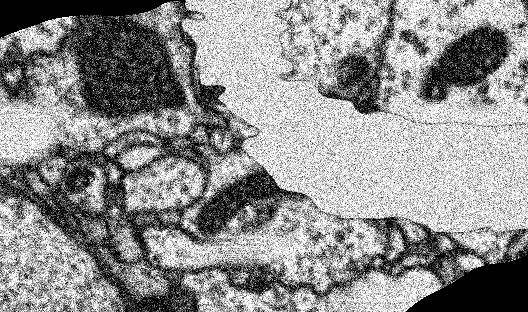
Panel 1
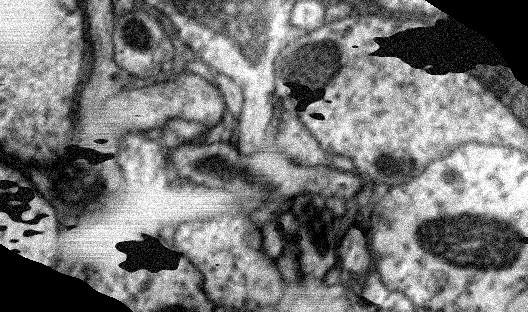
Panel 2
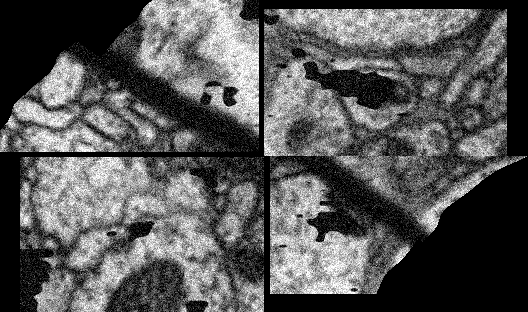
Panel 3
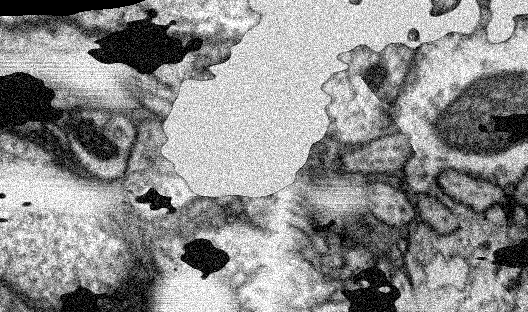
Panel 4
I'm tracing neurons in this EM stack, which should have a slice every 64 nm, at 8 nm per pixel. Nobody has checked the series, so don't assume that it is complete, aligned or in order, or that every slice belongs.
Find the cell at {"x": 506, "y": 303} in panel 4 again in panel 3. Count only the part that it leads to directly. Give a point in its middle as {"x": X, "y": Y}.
{"x": 62, "y": 195}

